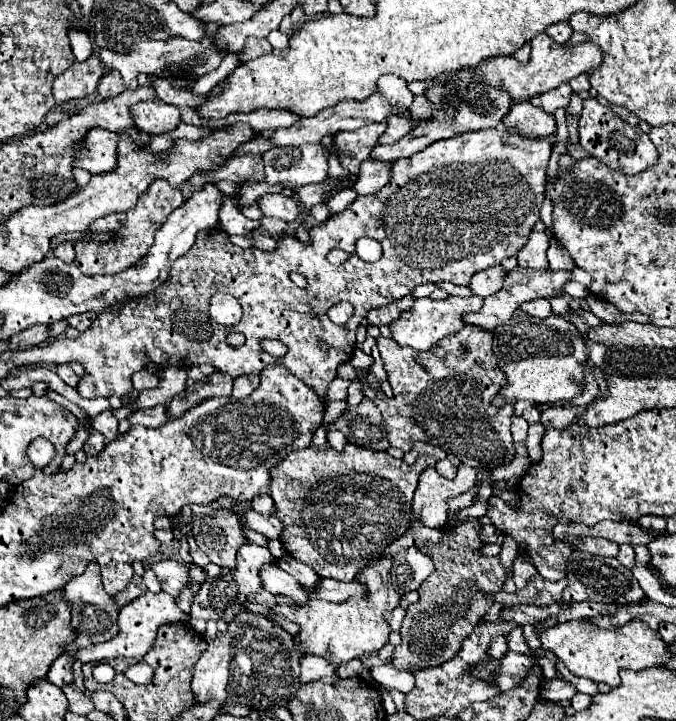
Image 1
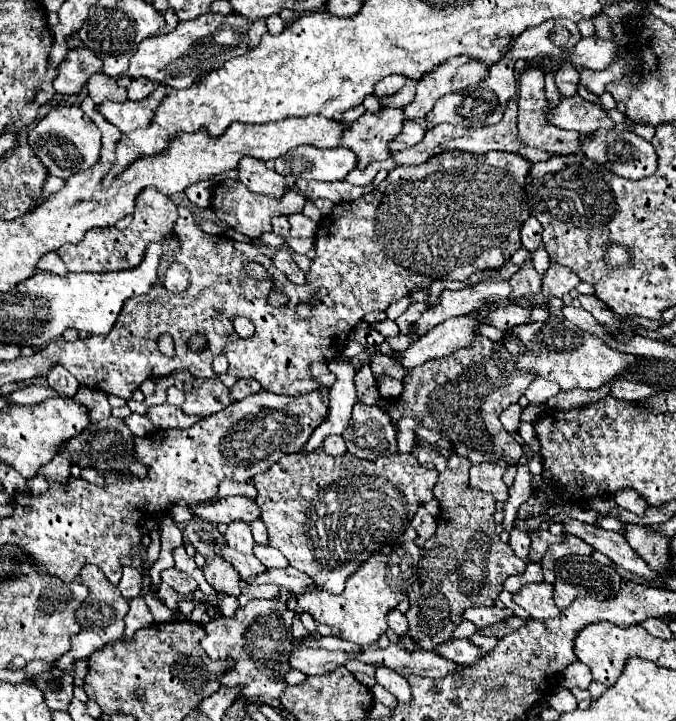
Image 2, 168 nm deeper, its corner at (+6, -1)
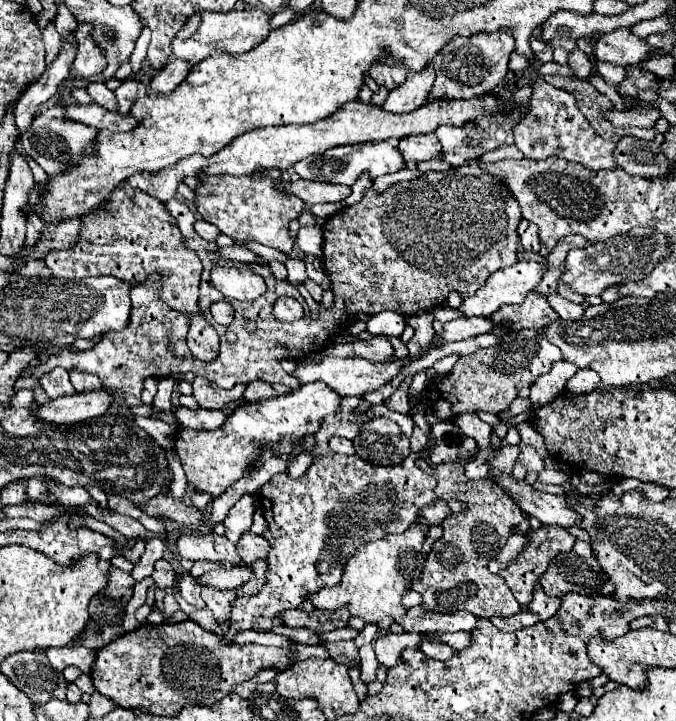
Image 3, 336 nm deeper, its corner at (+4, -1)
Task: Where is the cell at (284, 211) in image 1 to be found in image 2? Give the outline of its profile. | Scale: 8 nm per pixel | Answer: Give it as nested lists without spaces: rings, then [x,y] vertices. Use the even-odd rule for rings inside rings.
[[[290,214],[290,236],[292,238],[314,238],[316,234],[316,224],[308,220],[304,214]]]

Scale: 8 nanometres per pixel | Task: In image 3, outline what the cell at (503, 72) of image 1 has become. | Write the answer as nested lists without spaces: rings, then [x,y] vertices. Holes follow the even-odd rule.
[[[620,28],[608,34],[602,34],[594,44],[596,60],[612,62],[618,66],[636,66],[646,60],[648,44],[636,38],[628,28]]]

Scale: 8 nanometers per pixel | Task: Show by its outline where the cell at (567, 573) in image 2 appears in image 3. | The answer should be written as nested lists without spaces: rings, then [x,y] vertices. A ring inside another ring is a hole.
[[[576,552],[556,556],[546,574],[540,578],[540,586],[554,598],[562,598],[568,592],[578,592],[584,596],[614,594],[614,584],[596,558],[582,558]]]

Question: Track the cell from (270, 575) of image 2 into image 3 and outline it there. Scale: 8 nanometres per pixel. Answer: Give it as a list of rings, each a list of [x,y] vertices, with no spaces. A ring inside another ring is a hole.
[[[236,566],[230,570],[212,570],[196,580],[198,584],[208,584],[218,590],[232,590],[232,588],[240,588],[250,576],[252,576],[250,566]]]

